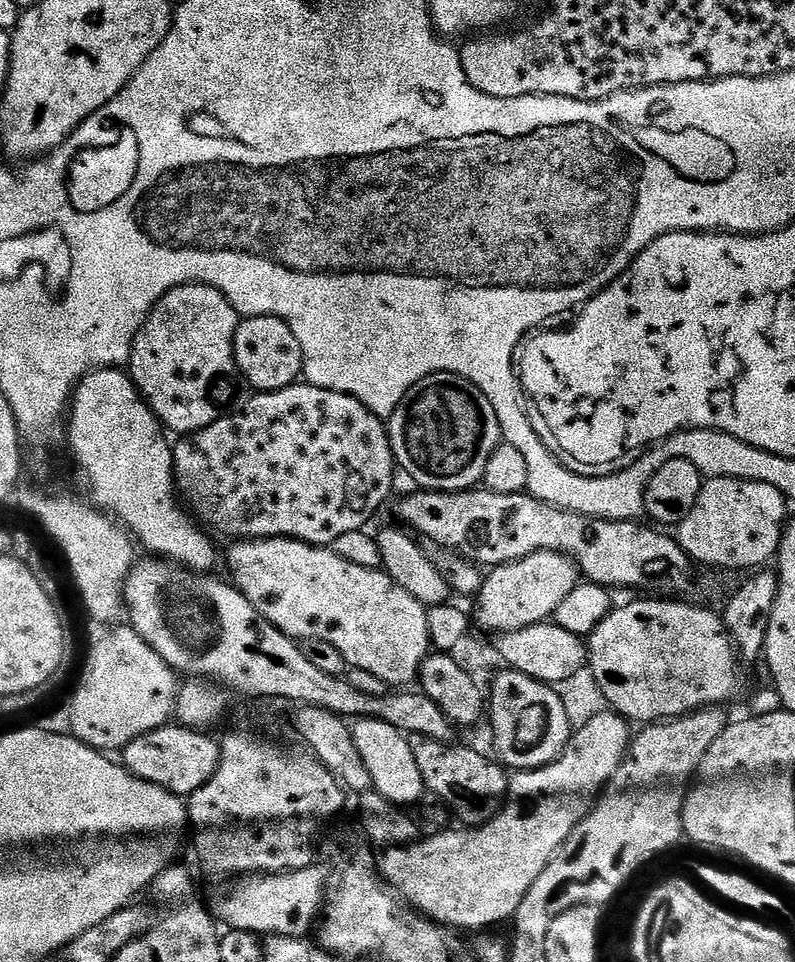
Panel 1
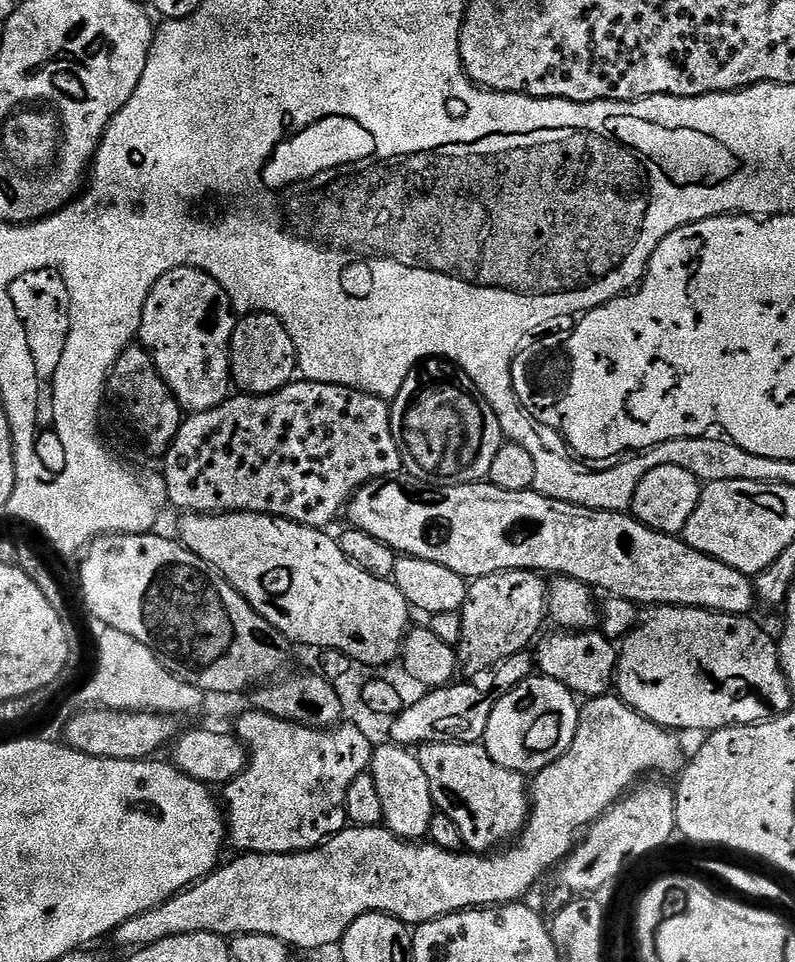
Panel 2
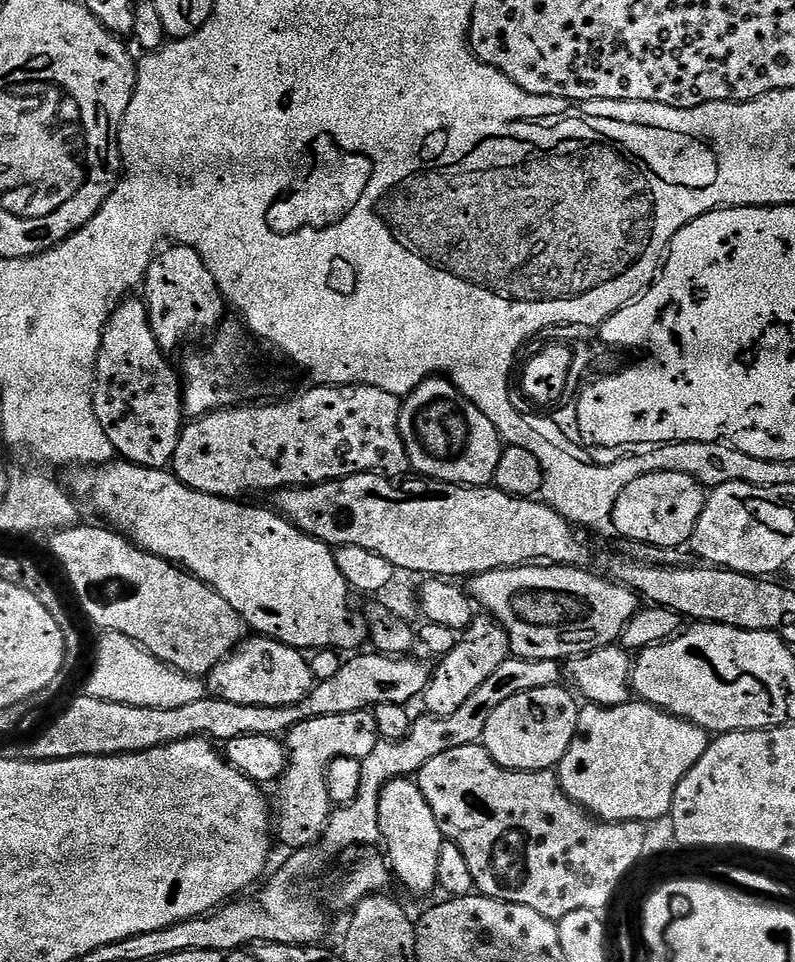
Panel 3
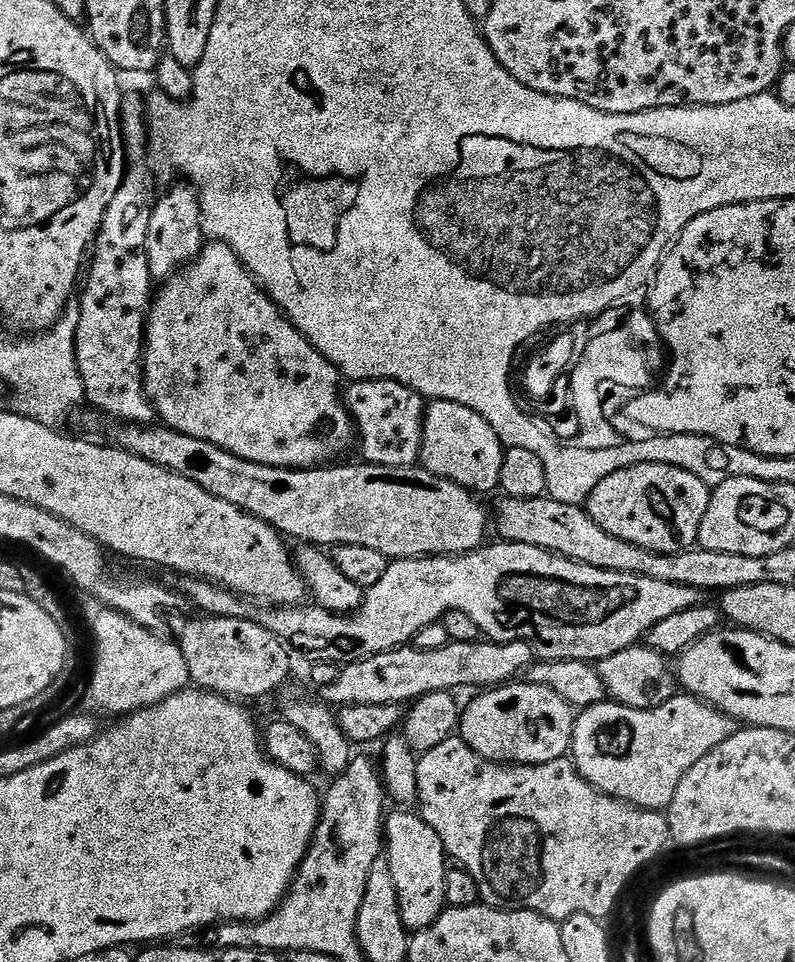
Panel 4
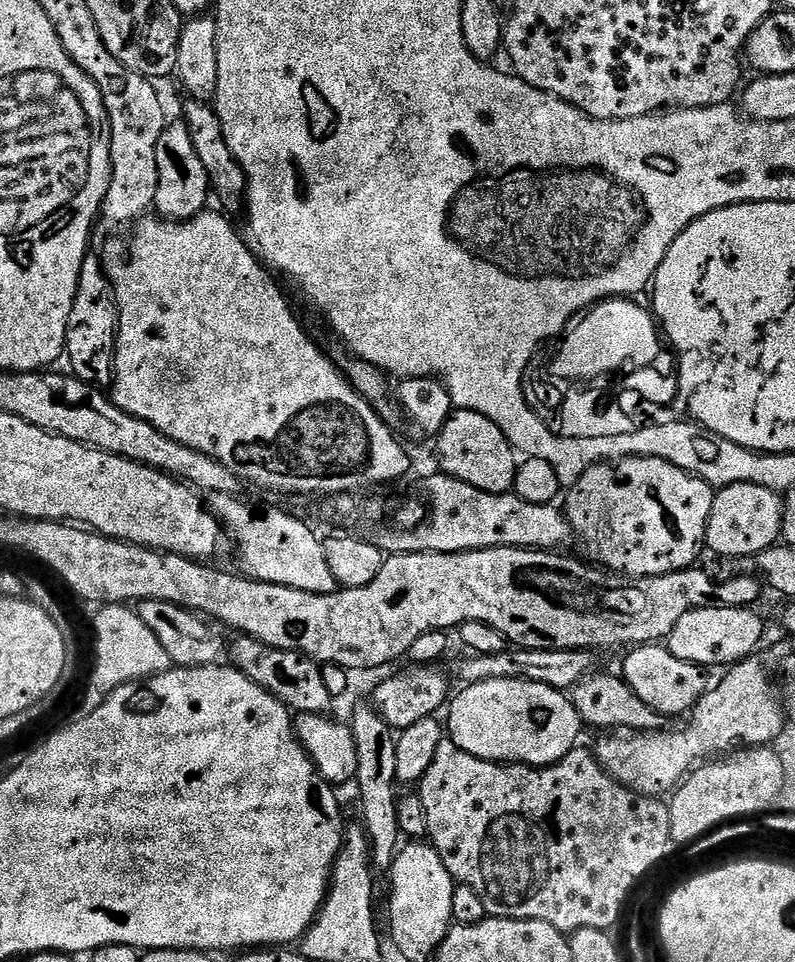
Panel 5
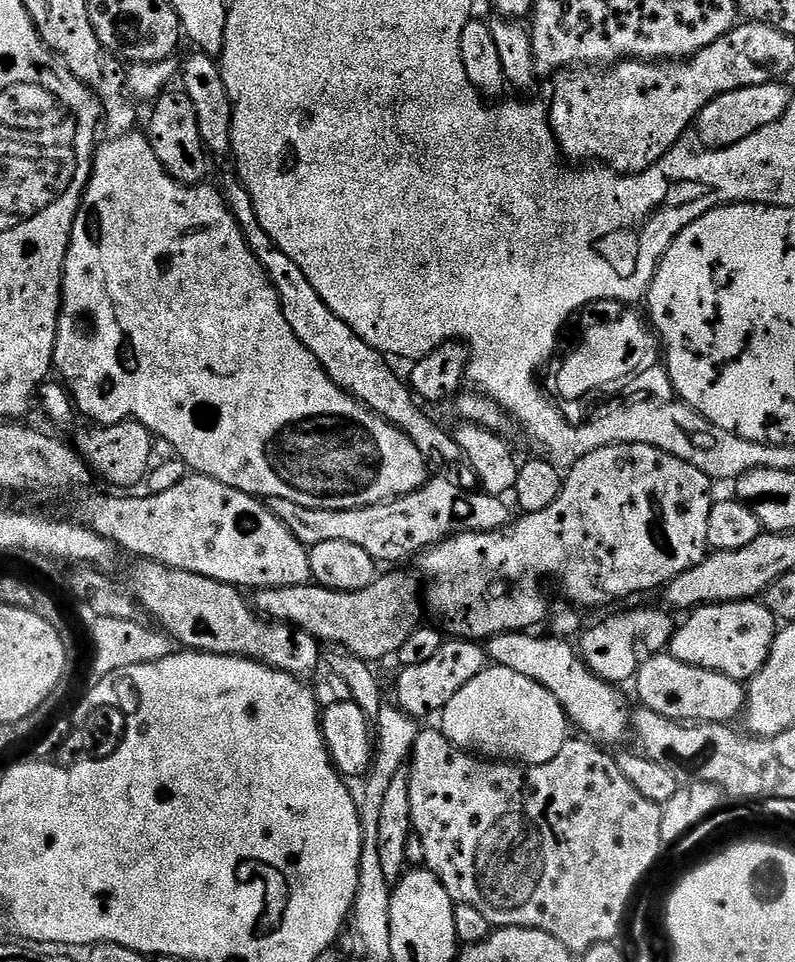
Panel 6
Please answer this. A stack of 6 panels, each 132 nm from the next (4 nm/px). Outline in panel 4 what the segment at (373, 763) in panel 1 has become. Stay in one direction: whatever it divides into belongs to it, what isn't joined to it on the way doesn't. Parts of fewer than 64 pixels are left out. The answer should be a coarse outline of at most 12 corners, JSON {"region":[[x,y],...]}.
{"region":[[412,810],[386,820],[386,855],[409,930],[447,905],[444,844]]}

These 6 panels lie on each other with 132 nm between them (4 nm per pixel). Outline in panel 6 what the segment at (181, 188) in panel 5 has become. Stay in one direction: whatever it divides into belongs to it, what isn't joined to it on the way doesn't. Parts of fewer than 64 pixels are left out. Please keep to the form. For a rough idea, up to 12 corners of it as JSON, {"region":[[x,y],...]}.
{"region":[[166,90],[146,135],[158,162],[183,184],[203,184],[210,153],[194,102]]}

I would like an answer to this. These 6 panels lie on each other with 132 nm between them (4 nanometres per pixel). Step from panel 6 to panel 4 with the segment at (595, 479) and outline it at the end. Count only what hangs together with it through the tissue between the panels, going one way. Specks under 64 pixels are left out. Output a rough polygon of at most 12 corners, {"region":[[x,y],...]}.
{"region":[[665,464],[602,478],[586,511],[658,554],[697,547],[709,485]]}

